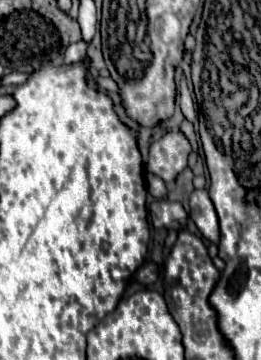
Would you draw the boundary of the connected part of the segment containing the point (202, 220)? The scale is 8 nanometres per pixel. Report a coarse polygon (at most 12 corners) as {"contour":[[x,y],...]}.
{"contour":[[206,189],[190,195],[190,217],[210,243],[220,239]]}

